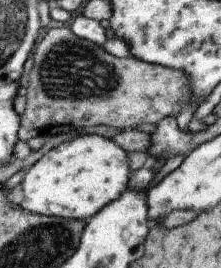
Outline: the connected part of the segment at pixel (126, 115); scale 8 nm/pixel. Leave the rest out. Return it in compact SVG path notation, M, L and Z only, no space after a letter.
M56 24L44 32L34 46L33 65L28 74L25 94L26 104L19 115L17 140L28 142L34 136L47 137L76 131L86 126L104 124L121 131L132 129L136 124L154 124L166 116L176 116L181 107L189 102L191 88L188 75L180 69L147 63L132 55L115 57L101 46L78 38L68 26Z

